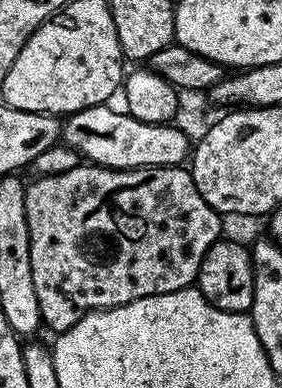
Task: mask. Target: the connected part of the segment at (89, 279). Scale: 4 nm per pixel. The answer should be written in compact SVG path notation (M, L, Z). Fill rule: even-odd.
M82 164L78 168L70 168L70 172L62 172L45 178L37 177L36 183L25 189L26 220L30 228L30 268L34 272L34 292L38 292L38 308L40 321L52 332L68 330L84 314L92 310L109 310L111 306L128 306L134 300L166 296L170 292L189 289L195 283L202 260L206 252L221 237L221 215L216 213L206 200L202 200L202 192L192 179L191 169L184 166L147 166L144 170L111 170L105 166Z

